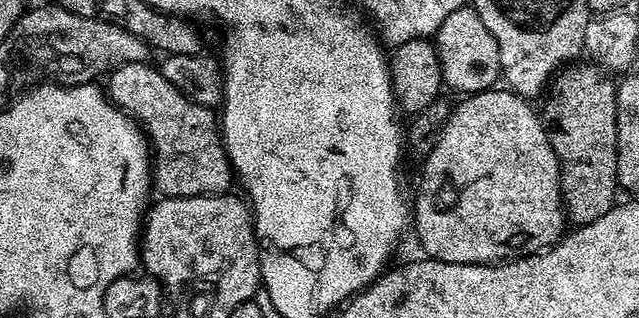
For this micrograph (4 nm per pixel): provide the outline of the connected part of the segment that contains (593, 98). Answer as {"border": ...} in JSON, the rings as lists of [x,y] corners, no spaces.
{"border":[[[580,61],[575,65],[568,65],[563,68],[551,80],[544,99],[544,111],[542,107],[542,118],[544,128],[548,134],[550,145],[558,157],[560,166],[560,195],[564,199],[564,209],[569,220],[573,224],[583,225],[598,221],[602,213],[610,213],[610,209],[618,202],[618,184],[616,181],[616,88],[617,84],[612,83],[613,76],[605,71],[603,67],[593,65],[588,61]]]}

